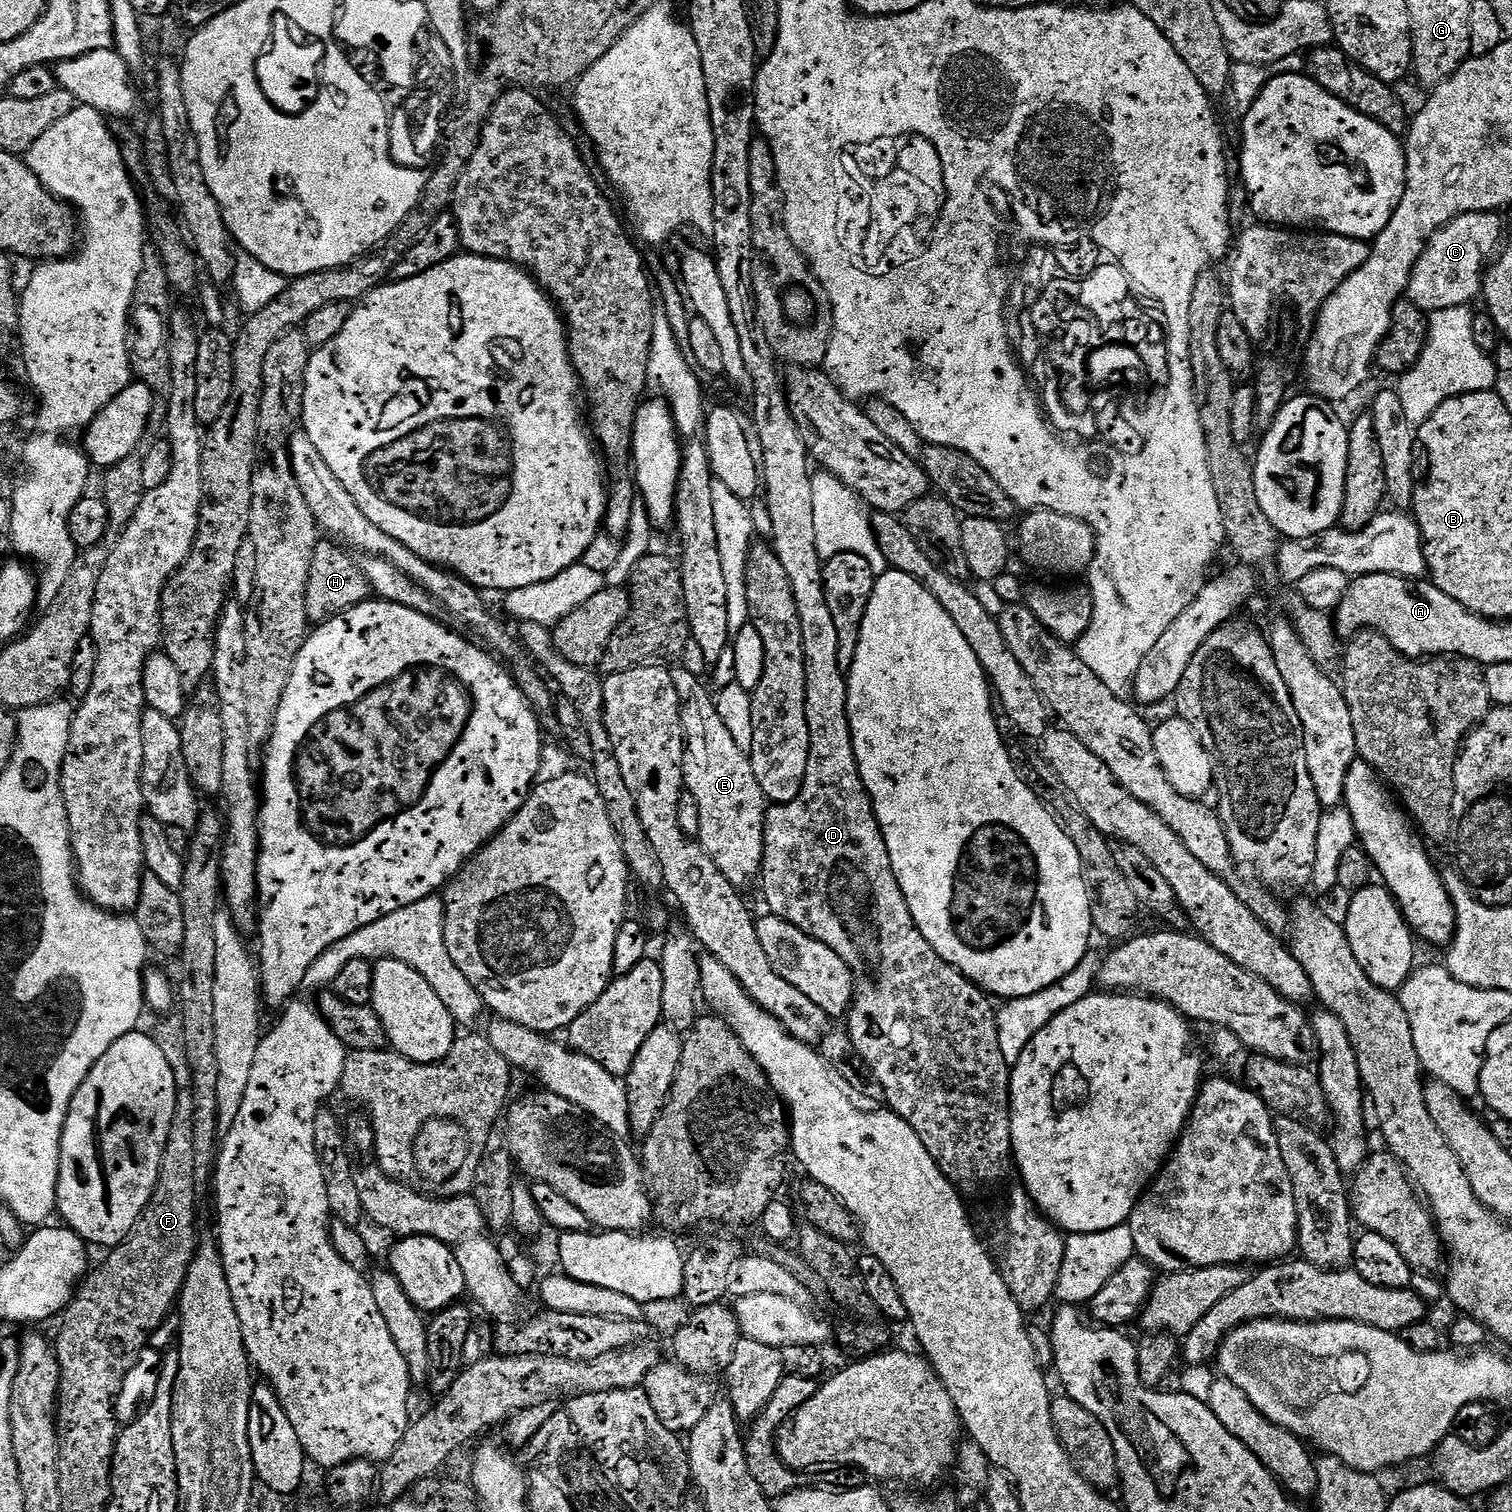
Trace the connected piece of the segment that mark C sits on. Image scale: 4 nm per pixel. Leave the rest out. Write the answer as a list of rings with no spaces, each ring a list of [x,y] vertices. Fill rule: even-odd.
[[[1467,212],[1454,217],[1450,223],[1435,232],[1428,239],[1428,243],[1424,246],[1424,253],[1421,254],[1414,266],[1412,277],[1408,283],[1406,299],[1414,302],[1414,306],[1418,306],[1426,314],[1471,305],[1473,303],[1471,300],[1475,296],[1477,299],[1481,295],[1484,286],[1486,261],[1499,249],[1506,231],[1506,225],[1498,217],[1499,215],[1496,212]]]

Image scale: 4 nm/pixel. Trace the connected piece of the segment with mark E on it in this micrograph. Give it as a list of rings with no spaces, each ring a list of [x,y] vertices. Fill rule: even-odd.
[[[683,666],[671,669],[684,727],[684,786],[698,802],[699,841],[735,888],[744,890],[764,866],[764,823],[770,804],[754,778],[751,755],[730,734],[718,715],[713,693],[701,677]]]

